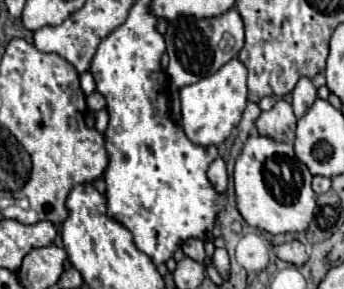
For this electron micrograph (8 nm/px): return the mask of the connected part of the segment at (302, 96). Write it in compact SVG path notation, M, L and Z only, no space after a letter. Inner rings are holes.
M303 77L303 79L299 79L299 83L295 85L295 89L293 89L291 95L293 95L291 105L293 105L295 117L299 119L299 117L303 117L307 113L307 109L311 107L311 103L317 99L317 89L313 87L311 79Z

